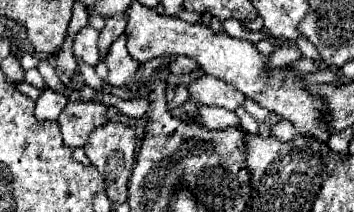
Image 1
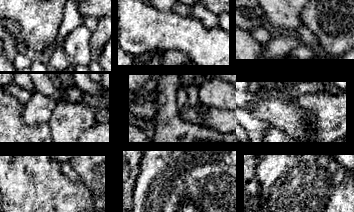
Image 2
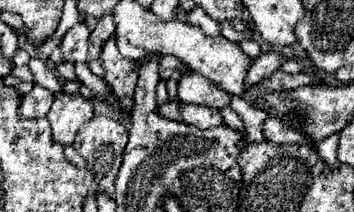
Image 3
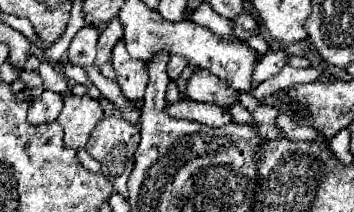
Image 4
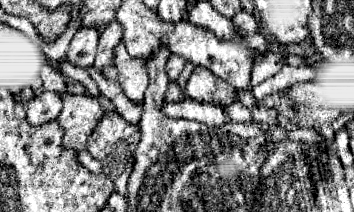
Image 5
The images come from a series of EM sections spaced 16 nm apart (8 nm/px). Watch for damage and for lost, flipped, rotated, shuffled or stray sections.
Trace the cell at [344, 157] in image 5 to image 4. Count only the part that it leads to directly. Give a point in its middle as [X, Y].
[340, 146]

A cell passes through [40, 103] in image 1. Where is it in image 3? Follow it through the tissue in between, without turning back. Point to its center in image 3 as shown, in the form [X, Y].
[37, 104]

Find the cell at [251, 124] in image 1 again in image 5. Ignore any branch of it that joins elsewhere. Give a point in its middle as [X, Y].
[238, 113]

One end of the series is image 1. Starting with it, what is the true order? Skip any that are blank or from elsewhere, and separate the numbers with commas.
1, 2, 3, 4, 5

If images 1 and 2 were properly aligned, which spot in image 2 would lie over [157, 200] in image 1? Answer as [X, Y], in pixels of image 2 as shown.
[161, 209]

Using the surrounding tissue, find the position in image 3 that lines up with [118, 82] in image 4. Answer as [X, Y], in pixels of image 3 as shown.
[108, 80]

